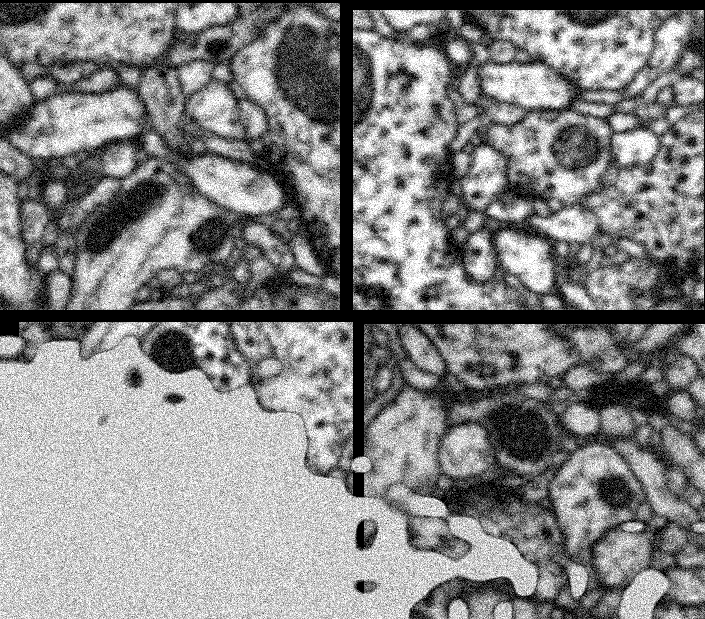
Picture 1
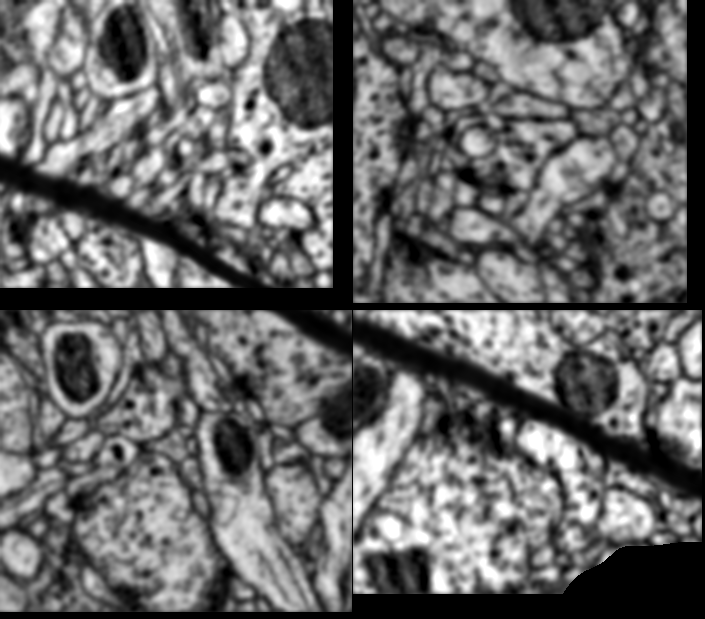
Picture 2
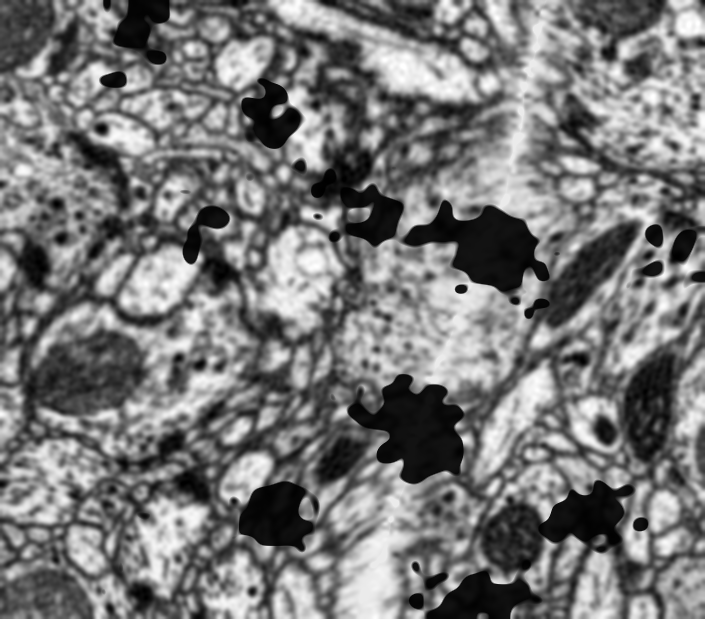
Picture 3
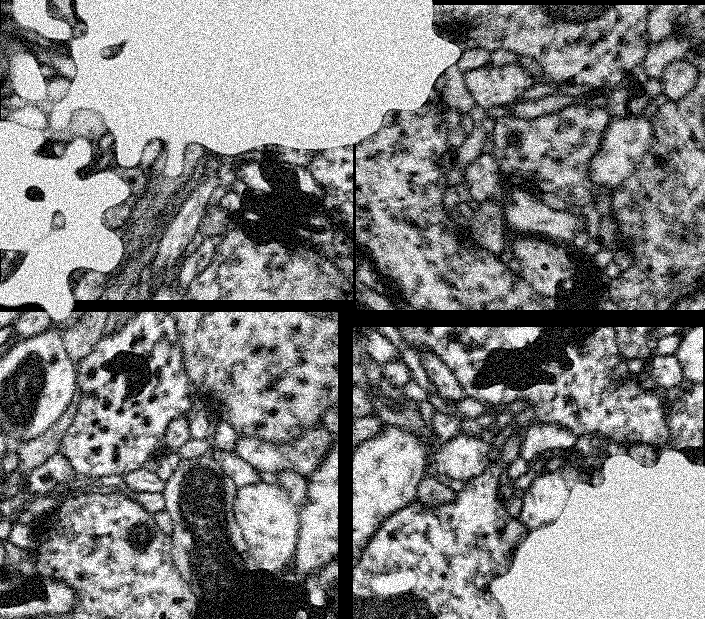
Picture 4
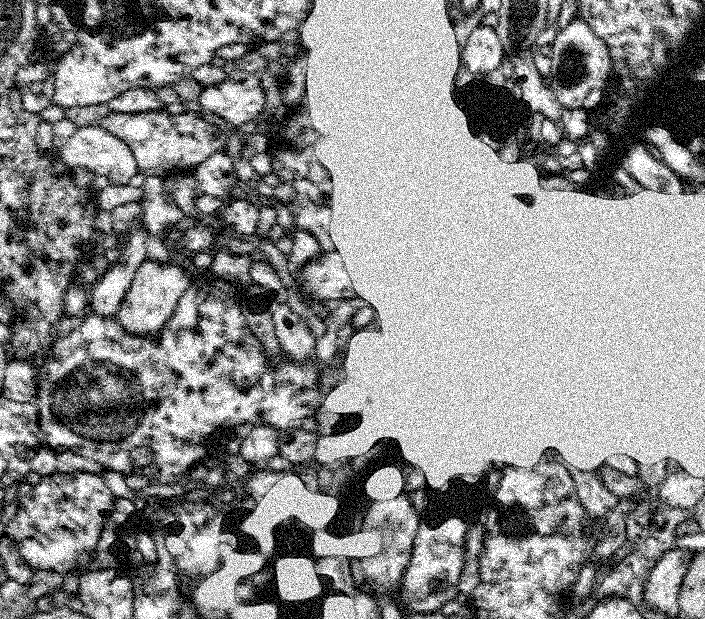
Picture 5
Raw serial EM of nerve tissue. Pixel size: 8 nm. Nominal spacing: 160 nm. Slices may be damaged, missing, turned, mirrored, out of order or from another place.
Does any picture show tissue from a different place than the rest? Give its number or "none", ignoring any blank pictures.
none

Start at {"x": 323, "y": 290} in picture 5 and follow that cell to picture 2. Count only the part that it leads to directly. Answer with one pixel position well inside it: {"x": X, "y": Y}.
{"x": 276, "y": 212}

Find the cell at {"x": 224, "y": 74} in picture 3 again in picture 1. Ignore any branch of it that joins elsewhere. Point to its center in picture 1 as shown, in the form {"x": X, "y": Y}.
{"x": 536, "y": 87}

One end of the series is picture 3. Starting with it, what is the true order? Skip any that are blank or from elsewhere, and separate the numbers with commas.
3, 5, 2, 4, 1

